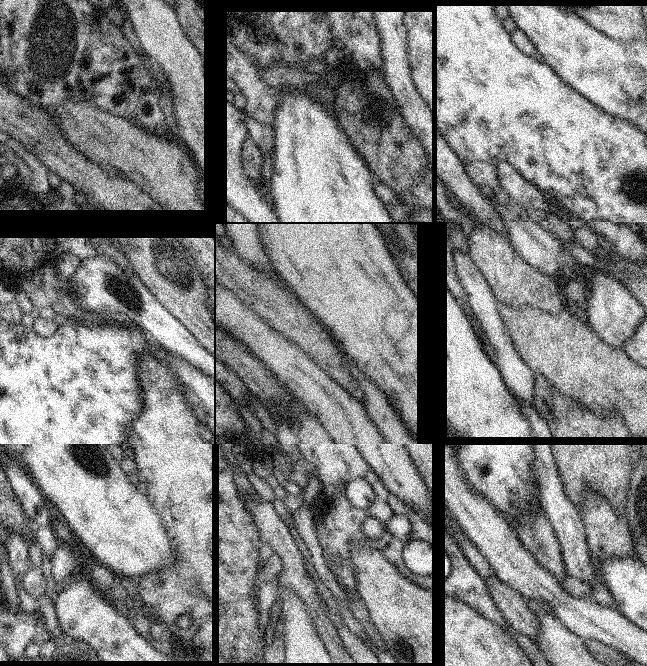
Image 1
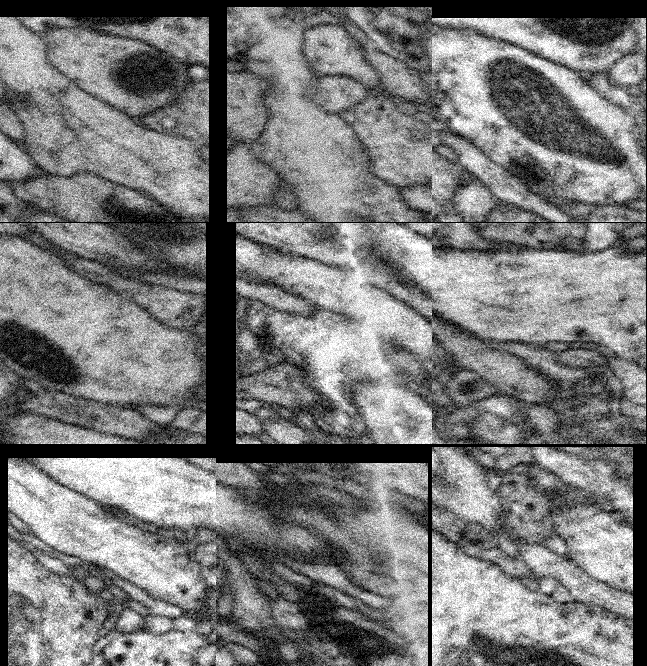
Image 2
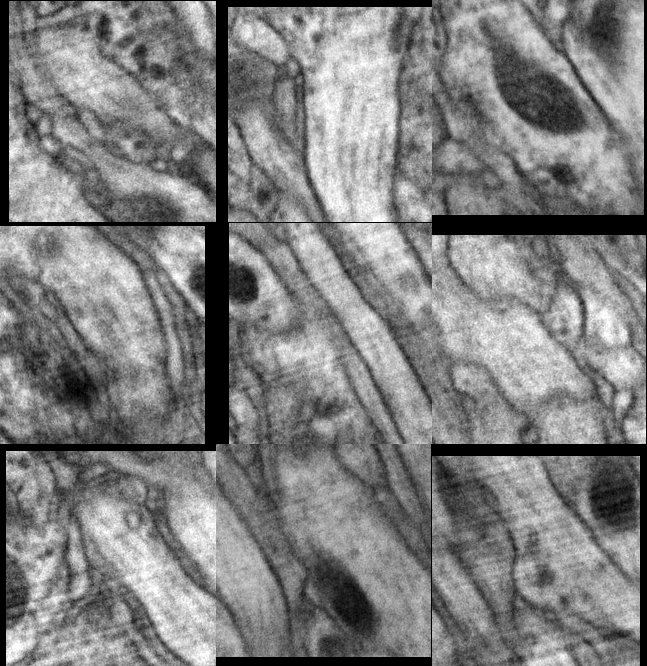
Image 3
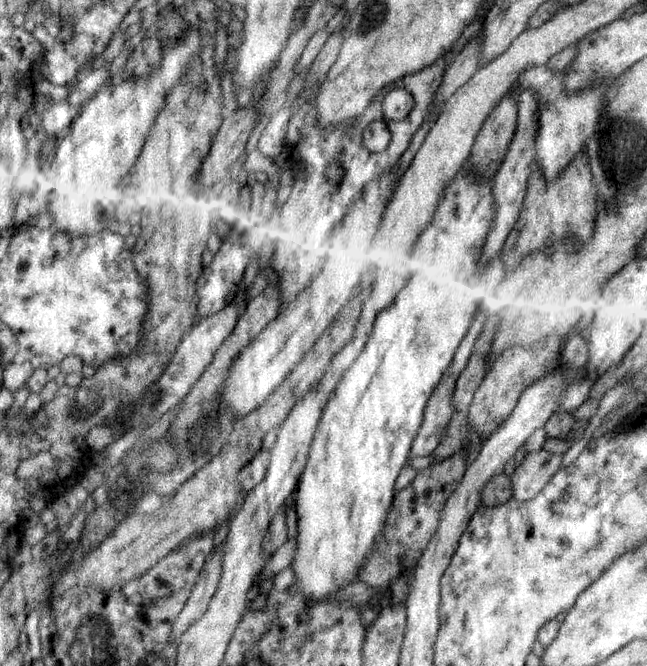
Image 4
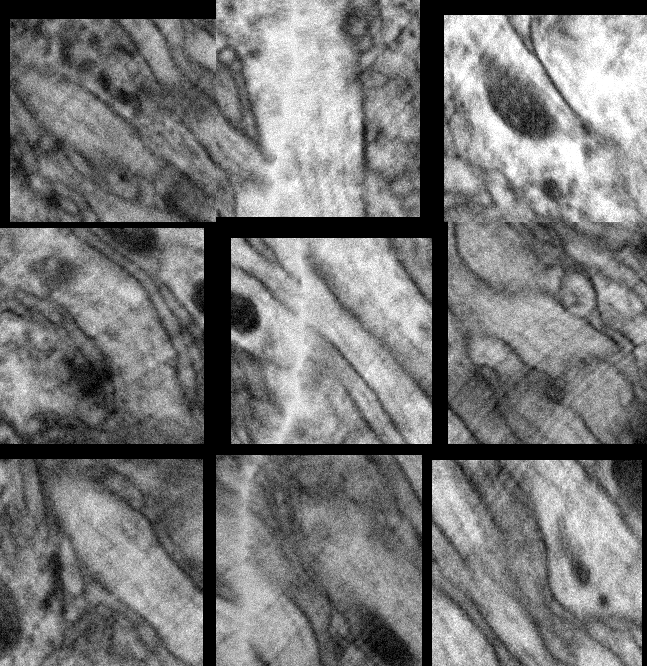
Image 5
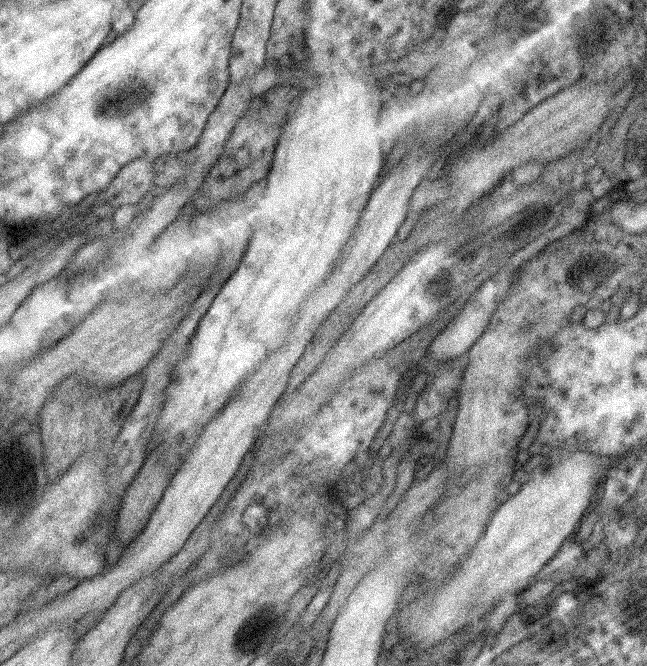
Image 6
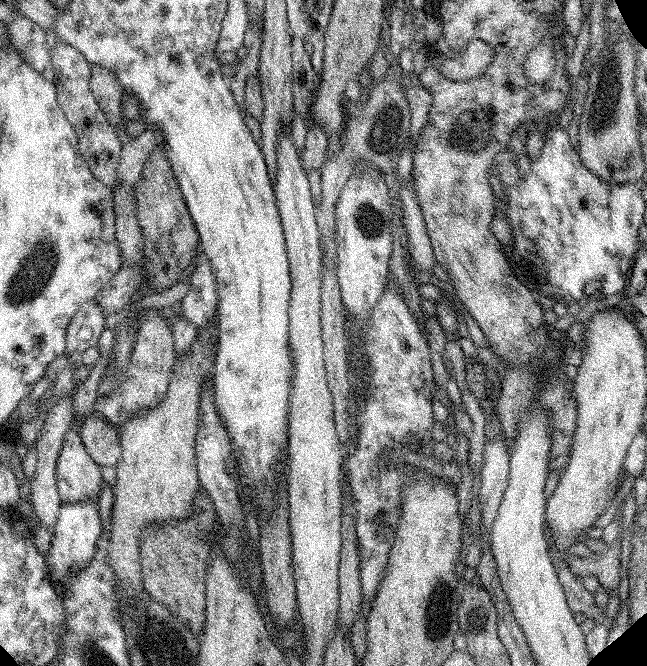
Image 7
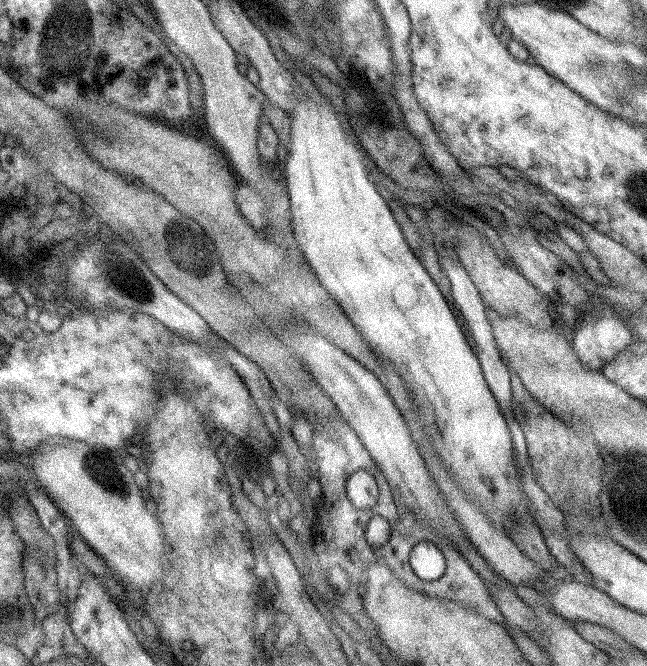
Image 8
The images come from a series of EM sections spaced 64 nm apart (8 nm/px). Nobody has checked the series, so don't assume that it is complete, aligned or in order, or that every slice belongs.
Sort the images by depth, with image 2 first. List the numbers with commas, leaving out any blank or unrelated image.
2, 3, 5, 7, 6, 4, 1, 8

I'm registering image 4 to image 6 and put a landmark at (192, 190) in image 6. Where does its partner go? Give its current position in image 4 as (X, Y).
(468, 474)

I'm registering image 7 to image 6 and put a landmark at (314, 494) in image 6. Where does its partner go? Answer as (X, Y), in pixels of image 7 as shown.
(422, 473)

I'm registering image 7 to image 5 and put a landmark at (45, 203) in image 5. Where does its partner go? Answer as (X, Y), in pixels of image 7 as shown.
(436, 47)

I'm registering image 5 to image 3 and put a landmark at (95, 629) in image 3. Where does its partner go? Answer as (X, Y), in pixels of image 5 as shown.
(97, 648)

